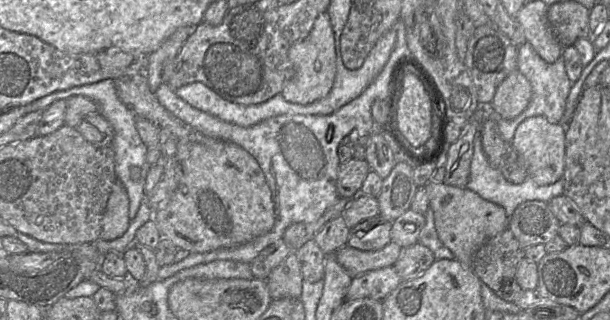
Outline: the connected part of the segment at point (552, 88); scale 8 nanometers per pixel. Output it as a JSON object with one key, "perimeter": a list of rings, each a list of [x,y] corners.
{"perimeter":[[[525,41],[518,47],[517,68],[532,86],[532,98],[527,108],[516,118],[510,120],[497,118],[498,130],[508,143],[512,142],[517,127],[527,118],[542,116],[551,123],[562,123],[566,100],[572,87],[572,82],[566,73],[562,53],[554,63],[547,63],[538,55],[532,45]]]}

